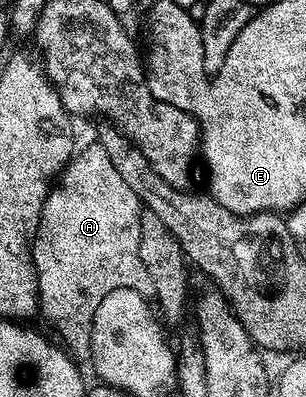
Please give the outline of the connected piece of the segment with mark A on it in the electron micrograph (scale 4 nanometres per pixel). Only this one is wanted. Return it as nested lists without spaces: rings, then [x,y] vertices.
[[[90,143],[85,150],[78,152],[65,166],[59,180],[50,188],[43,203],[37,233],[32,239],[33,266],[37,268],[37,292],[39,309],[49,316],[51,324],[57,328],[56,336],[63,342],[70,357],[78,363],[88,362],[91,358],[89,340],[89,318],[97,303],[95,289],[95,271],[99,271],[101,259],[107,261],[107,253],[113,249],[129,249],[137,241],[137,217],[143,212],[141,200],[127,187],[127,179],[119,176],[111,163],[107,151],[96,143]]]

